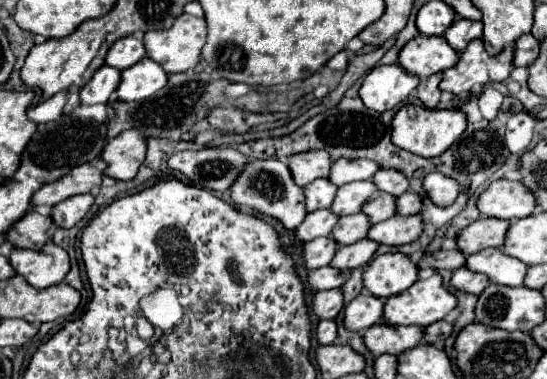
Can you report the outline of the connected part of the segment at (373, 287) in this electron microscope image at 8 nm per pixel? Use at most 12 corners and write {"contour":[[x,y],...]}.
{"contour":[[401,252],[377,256],[365,288],[389,298],[417,282],[419,266]]}

